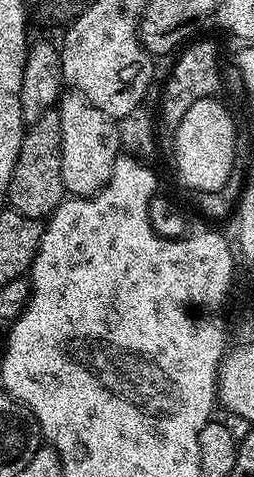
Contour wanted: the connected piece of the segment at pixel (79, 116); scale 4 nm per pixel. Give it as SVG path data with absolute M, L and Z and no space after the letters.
M75 91L62 94L57 108L61 119L61 177L64 190L70 196L94 196L111 178L116 159L120 156L118 126Z

